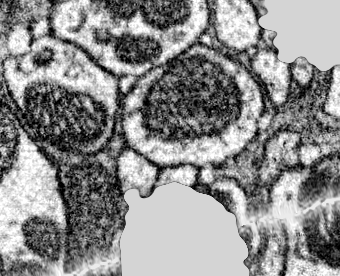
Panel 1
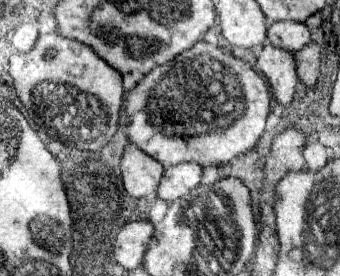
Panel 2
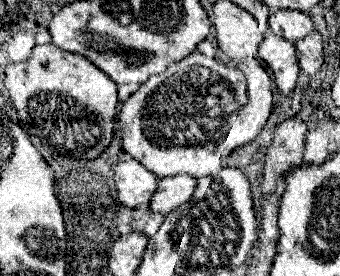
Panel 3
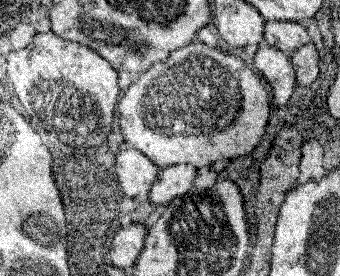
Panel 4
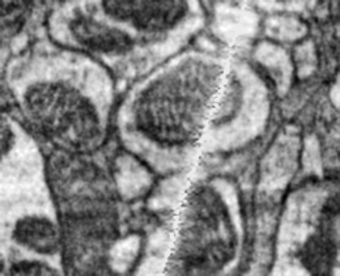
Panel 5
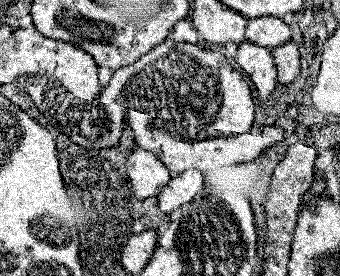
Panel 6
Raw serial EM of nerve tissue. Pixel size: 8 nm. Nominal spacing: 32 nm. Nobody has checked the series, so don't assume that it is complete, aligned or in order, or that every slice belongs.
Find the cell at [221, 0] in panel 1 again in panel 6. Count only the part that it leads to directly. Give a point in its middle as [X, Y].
[217, 25]

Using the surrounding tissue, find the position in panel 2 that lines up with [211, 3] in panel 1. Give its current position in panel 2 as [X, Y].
[218, 1]

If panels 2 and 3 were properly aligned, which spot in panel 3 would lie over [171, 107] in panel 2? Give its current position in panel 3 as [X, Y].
[168, 118]

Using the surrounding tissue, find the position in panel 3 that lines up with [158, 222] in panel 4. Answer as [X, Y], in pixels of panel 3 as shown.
[155, 233]

